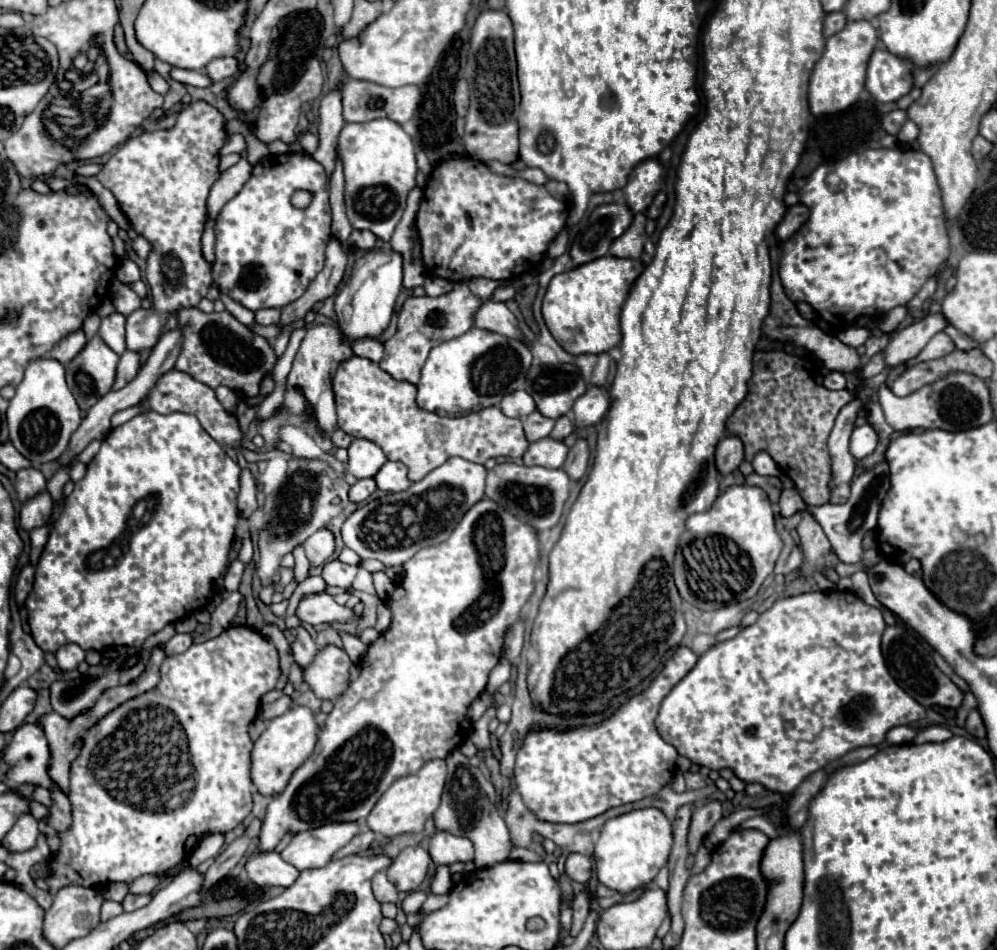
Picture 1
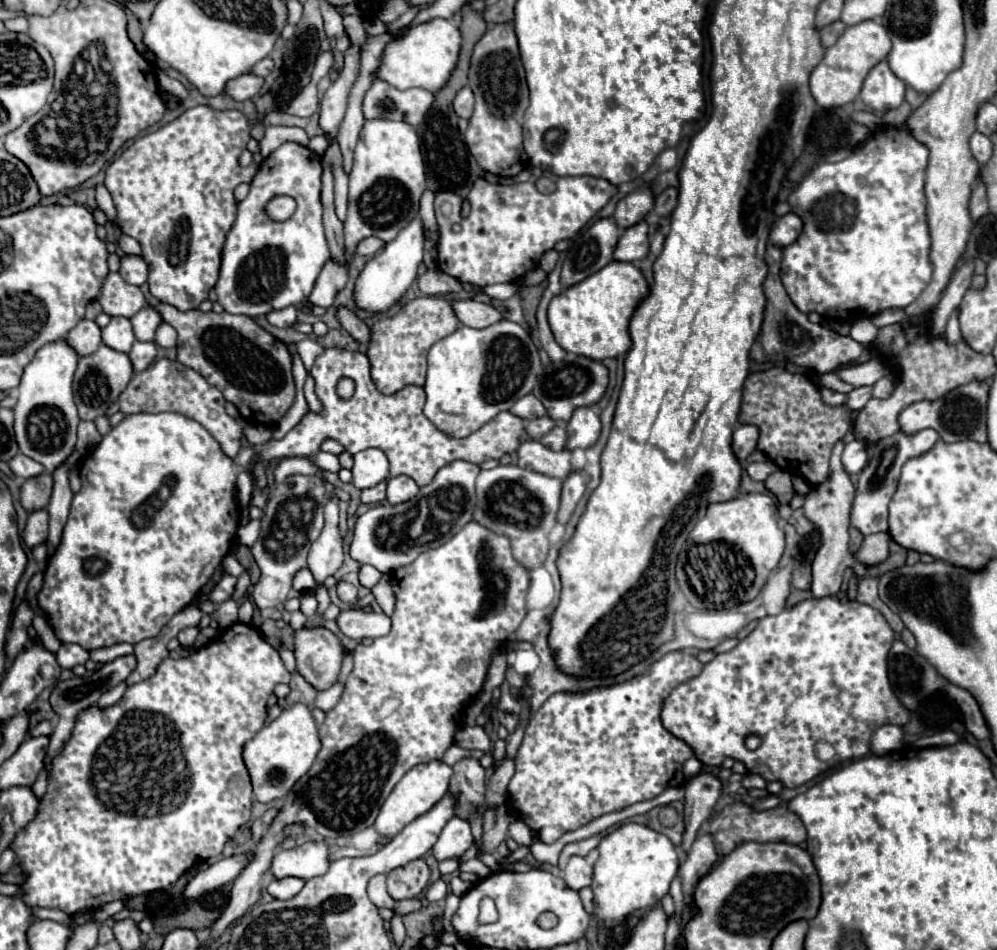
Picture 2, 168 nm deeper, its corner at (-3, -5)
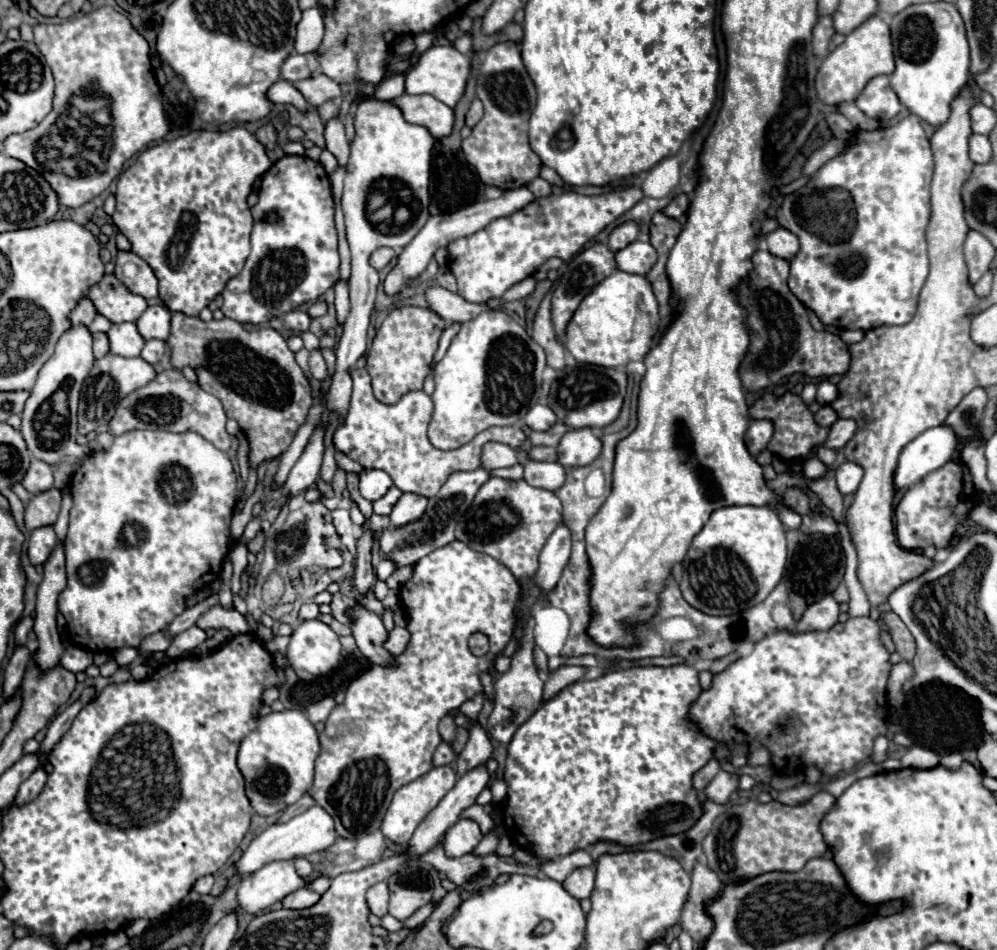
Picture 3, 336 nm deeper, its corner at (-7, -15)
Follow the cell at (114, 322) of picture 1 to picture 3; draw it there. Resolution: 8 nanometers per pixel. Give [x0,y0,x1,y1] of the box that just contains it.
[108,322,144,358]

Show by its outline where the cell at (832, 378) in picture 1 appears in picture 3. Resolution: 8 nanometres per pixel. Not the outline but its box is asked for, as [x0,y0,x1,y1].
[816,406,838,428]

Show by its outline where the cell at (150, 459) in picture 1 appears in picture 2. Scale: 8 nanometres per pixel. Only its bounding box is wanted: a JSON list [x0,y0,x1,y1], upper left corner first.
[38,412,240,650]

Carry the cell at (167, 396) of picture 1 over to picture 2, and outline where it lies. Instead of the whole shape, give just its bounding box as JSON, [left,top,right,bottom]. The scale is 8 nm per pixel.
[118,360,244,458]

